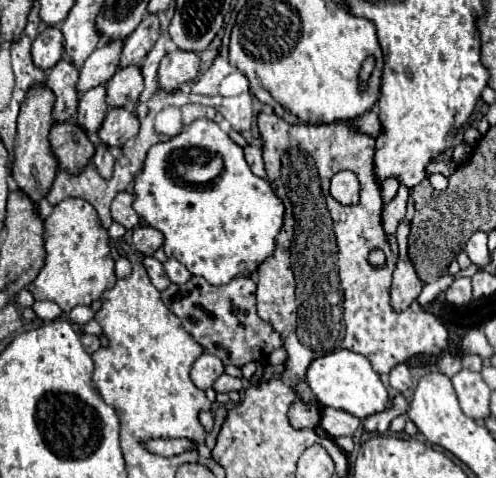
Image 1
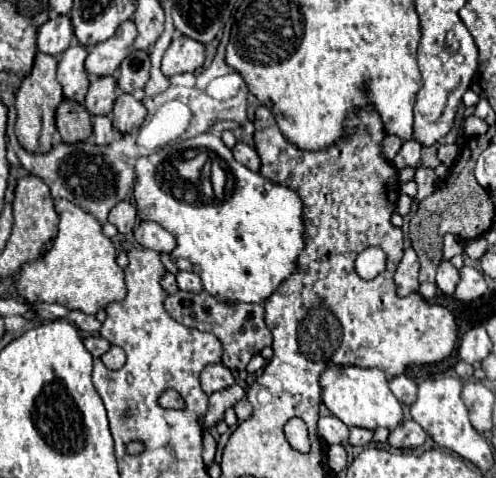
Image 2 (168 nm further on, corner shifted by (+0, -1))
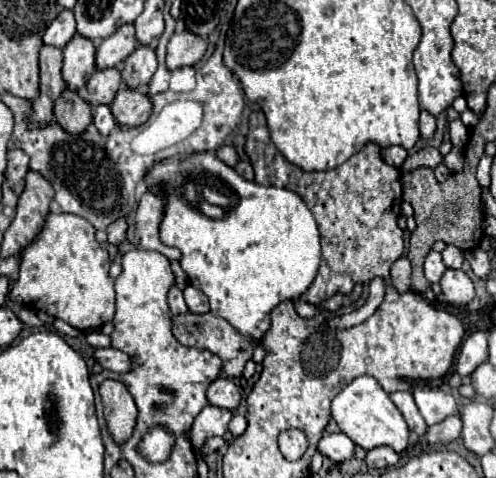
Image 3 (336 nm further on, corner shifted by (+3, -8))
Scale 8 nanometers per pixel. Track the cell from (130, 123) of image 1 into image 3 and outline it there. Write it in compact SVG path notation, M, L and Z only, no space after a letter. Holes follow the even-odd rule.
M122 88L114 102L112 102L112 114L120 126L134 128L144 124L152 114L152 100L148 94L142 94L134 88Z

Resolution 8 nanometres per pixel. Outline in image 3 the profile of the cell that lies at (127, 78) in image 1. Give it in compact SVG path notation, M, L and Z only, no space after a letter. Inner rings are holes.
M136 46L136 50L124 60L122 78L128 88L138 88L148 84L156 72L156 52L152 46Z

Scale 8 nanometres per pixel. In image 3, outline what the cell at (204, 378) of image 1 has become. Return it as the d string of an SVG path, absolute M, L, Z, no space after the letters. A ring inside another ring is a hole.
M216 378L208 388L208 404L212 404L212 406L234 412L238 408L240 400L242 400L242 396L240 396L238 386L228 378Z

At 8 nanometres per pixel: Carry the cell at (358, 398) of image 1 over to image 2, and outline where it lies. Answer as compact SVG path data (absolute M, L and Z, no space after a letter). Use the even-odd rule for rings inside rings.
M333 365L321 373L321 399L327 409L339 417L347 427L389 427L395 429L403 419L403 409L397 397L387 385L387 377L381 369L365 369L359 365Z

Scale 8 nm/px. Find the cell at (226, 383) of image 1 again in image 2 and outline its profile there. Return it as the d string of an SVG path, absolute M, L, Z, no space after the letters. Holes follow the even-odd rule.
M237 383L231 385L231 387L227 387L227 389L221 389L221 391L215 391L213 395L209 395L209 409L207 409L203 427L209 429L211 425L217 425L223 419L225 409L233 407L241 397L245 397L245 391Z

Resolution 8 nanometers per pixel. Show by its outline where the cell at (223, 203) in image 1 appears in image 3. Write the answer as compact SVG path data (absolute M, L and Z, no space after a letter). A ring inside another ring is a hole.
M196 154L186 160L156 164L146 174L146 184L150 190L154 190L154 186L164 188L166 208L164 208L164 220L160 226L160 240L168 246L176 246L182 250L180 266L188 274L190 284L208 296L210 310L214 316L228 320L238 334L252 338L254 342L260 342L270 328L270 320L266 318L272 312L272 308L284 300L296 302L316 278L316 272L322 260L320 232L308 206L302 202L298 194L286 188L260 186L256 182L244 180L242 176L236 174L234 168L226 166L212 154ZM196 174L216 174L216 178L220 178L222 182L228 182L228 188L234 192L234 200L230 206L224 208L222 218L204 216L198 208L194 208L184 198L182 186L188 180L192 180Z

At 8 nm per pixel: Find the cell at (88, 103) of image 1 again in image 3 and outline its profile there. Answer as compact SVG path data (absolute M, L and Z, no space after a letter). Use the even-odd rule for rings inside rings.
M98 68L86 84L86 102L92 106L112 104L118 88L122 86L120 68Z

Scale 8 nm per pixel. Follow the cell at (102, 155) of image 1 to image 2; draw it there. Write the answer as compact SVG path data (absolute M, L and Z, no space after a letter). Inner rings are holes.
M93 117L93 137L97 145L109 145L117 139L109 117Z

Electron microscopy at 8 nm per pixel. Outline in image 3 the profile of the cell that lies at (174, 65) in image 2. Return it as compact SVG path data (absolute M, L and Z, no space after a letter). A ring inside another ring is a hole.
M188 30L174 34L168 42L168 54L166 54L166 66L170 70L182 68L182 66L194 66L202 60L206 52L206 40L198 34L192 34Z

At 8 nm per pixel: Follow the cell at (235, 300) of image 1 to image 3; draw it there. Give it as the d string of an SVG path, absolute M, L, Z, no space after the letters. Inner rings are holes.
M180 314L174 316L172 322L172 332L176 336L178 342L182 342L184 346L192 346L192 348L202 348L202 350L210 350L212 354L220 356L222 360L222 370L226 372L228 378L240 378L244 364L252 358L252 352L256 348L256 342L246 340L244 336L238 336L238 332L234 332L234 328L230 328L230 324L226 324L226 320L214 316L214 314Z

